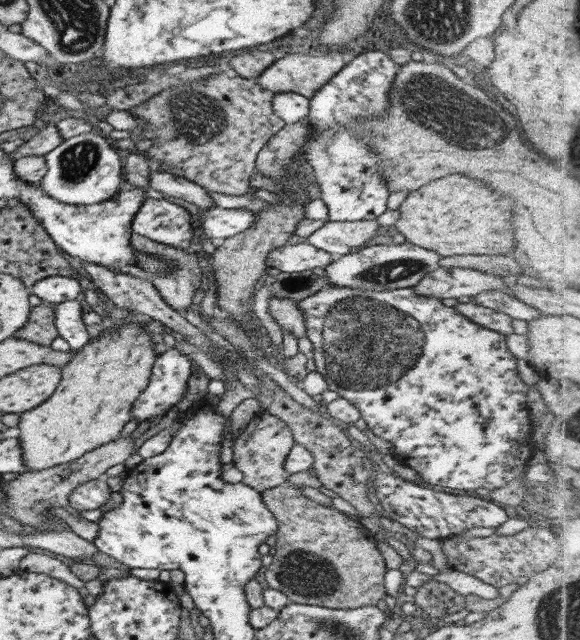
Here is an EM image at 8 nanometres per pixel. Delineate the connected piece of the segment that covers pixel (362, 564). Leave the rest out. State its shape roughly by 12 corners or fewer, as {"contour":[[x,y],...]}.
{"contour":[[286,481],[268,588],[292,603],[378,605],[378,535]]}

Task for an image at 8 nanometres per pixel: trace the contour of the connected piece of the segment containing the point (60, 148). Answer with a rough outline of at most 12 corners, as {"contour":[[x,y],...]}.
{"contour":[[95,130],[43,156],[38,185],[86,206],[119,193],[122,162]]}

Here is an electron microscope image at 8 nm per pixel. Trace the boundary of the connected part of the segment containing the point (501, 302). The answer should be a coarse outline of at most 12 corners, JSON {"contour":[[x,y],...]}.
{"contour":[[489,290],[472,303],[531,321],[540,313],[506,292]]}

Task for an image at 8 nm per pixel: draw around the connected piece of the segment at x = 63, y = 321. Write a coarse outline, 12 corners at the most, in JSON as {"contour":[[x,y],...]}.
{"contour":[[76,299],[56,304],[57,331],[73,352],[92,338]]}

